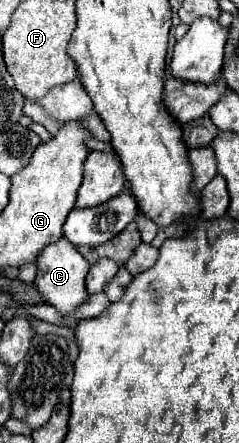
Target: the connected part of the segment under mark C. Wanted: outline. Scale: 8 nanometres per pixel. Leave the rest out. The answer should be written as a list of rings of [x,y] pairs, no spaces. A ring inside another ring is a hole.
[[[62,238],[60,242],[44,248],[44,252],[40,252],[36,264],[38,264],[38,278],[34,284],[36,284],[38,292],[44,296],[44,300],[48,304],[52,304],[62,316],[74,312],[78,306],[82,306],[88,300],[84,280],[86,280],[90,264],[72,244],[68,244],[68,240]]]

